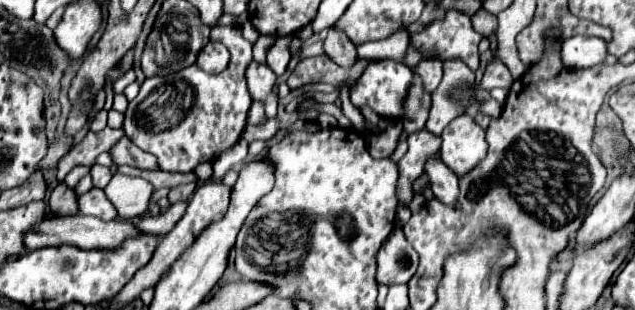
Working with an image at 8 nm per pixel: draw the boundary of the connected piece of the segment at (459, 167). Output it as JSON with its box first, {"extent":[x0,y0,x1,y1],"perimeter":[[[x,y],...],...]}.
{"extent":[441,113,487,177],"perimeter":[[[463,113],[455,117],[443,131],[441,159],[449,169],[463,177],[469,173],[469,169],[485,159],[487,147],[485,131],[467,113]]]}

